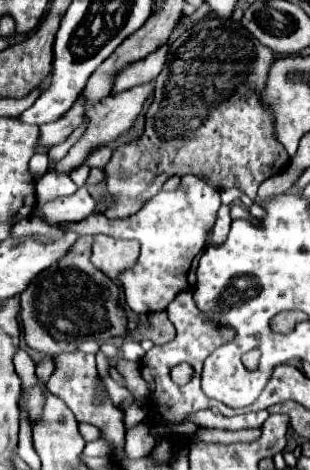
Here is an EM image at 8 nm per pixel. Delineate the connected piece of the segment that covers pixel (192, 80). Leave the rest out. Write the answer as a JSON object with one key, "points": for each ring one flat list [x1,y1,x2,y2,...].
{"points":[[209,16,177,36,169,44,167,62,161,74,155,78,155,94,145,114,145,130,141,138,137,142,117,146,113,150,113,158,103,168,109,192,119,196,115,208,109,208,105,216,133,216,161,190,161,186,173,174,193,174,217,190,227,190,235,186,255,200,259,184,269,176,275,176,279,170,283,172,289,164,289,156,283,144,275,138,275,116,267,112,261,102,261,92,267,82,269,66,277,58,283,56,259,44,259,40,255,40,247,32,247,28,241,26,241,22,233,22,231,18,221,20,217,16]]}

